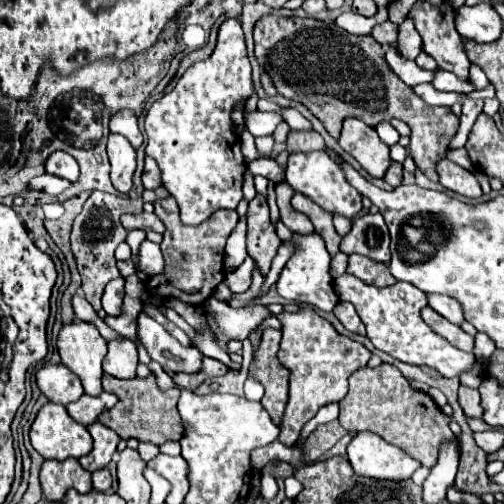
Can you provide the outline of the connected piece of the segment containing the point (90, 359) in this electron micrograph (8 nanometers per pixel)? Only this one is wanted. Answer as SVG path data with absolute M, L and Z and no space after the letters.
M74 320L62 326L58 334L58 352L62 364L78 374L84 392L96 396L102 392L102 360L106 354L106 340L100 336L92 322Z

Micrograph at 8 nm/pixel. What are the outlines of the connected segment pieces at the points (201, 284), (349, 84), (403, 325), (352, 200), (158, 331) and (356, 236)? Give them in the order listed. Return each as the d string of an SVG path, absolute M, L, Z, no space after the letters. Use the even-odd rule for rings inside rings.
M172 196L154 202L154 214L164 222L166 232L162 240L162 252L166 258L166 268L162 276L154 276L146 282L146 290L152 296L172 296L184 304L202 306L202 302L212 294L212 290L224 280L222 262L224 262L224 244L228 234L238 222L236 210L216 210L212 218L198 226L182 224L178 216L178 204Z
M266 16L256 22L254 42L256 58L262 64L264 52L264 68L272 76L278 94L304 104L324 124L332 138L340 136L342 122L348 116L372 128L380 122L398 118L412 130L408 148L416 166L432 182L438 180L436 164L446 158L460 118L450 108L428 106L422 98L416 98L412 88L390 70L382 46L372 36L350 36L334 24L308 22L308 18ZM290 22L300 26L296 34L290 34Z
M344 274L338 280L334 280L334 290L342 300L354 304L374 348L390 354L392 358L406 362L410 366L428 366L446 378L460 376L462 370L468 370L474 364L474 354L456 350L448 340L432 332L424 324L424 320L420 318L420 310L426 306L424 292L416 290L412 284L396 282L388 288L376 288L352 278L350 274Z
M314 150L314 152L296 152L288 156L288 166L286 166L286 182L300 194L308 196L314 200L318 206L322 206L328 212L338 212L352 220L362 208L362 194L354 190L346 176L344 170L326 154L326 150Z
M141 312L138 316L138 342L148 350L150 358L162 366L170 366L172 372L196 372L200 370L202 354L193 346L183 346L156 320Z
M364 214L352 222L352 230L342 236L340 252L344 254L362 254L376 262L388 264L390 258L388 228L382 214Z

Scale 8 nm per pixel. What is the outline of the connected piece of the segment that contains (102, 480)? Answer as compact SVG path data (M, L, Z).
M102 468L102 470L92 472L92 482L94 482L94 488L96 488L96 490L108 492L108 490L112 488L112 476L110 476L108 468Z

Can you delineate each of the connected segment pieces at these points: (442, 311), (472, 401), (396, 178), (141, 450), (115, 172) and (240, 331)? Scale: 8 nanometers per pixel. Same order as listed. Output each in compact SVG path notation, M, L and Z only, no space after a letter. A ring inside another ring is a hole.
M426 294L426 300L428 300L428 306L438 312L440 316L444 316L446 320L450 320L452 324L460 326L464 322L464 316L462 316L462 310L460 310L460 304L448 296L440 296L440 294Z
M460 384L458 390L458 402L464 410L466 416L472 418L482 418L482 406L480 406L480 392L476 388L468 388L464 384Z
M392 162L392 166L388 168L388 172L386 172L386 176L384 176L384 180L390 184L390 186L400 186L402 184L402 164L398 164L398 162Z
M142 442L142 444L138 446L138 454L140 454L140 458L142 458L144 462L150 462L152 458L158 456L158 446L148 444L148 442Z
M110 134L108 138L108 158L110 158L110 180L114 188L126 194L132 188L132 174L136 170L136 152L130 142L120 134Z
M212 297L205 304L207 304L206 312L212 312L216 316L220 330L232 340L246 340L250 330L256 328L256 324L260 324L264 318L268 318L266 306L258 306L258 304L250 304L236 310Z

